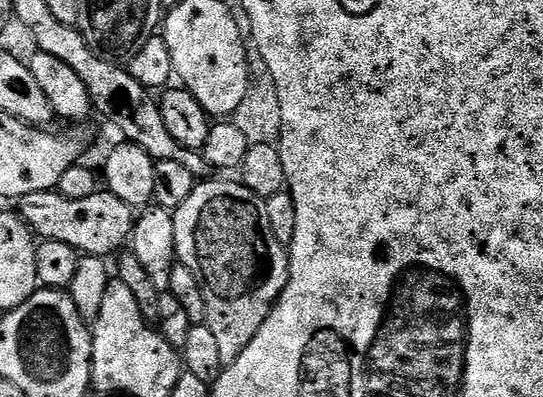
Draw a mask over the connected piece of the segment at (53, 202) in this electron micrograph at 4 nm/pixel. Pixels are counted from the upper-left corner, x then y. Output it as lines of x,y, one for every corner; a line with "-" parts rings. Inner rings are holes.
56,190
34,192
19,199
18,206
20,217
27,222
37,239
62,240
62,244
70,244
70,248
84,256
104,258
108,254
115,255
121,249
119,246
123,242
125,245
132,237
133,207
128,206
126,200
118,200
118,196
107,192
98,192
83,200
70,200

